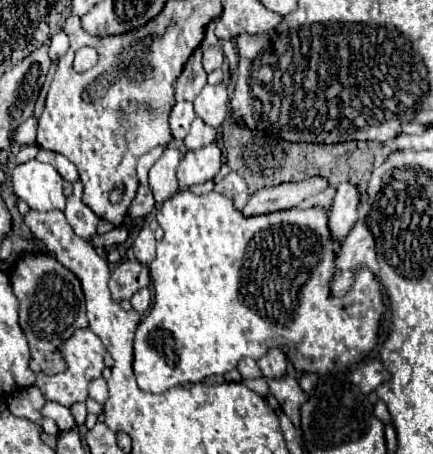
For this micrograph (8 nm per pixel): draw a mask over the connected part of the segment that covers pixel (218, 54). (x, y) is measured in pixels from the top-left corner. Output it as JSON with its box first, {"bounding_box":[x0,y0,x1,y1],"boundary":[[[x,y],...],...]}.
{"bounding_box":[203,45,223,73],"boundary":[[[219,45],[209,47],[207,51],[203,51],[203,67],[205,67],[205,71],[207,71],[207,73],[211,73],[211,71],[219,69],[219,67],[221,67],[221,63],[223,63],[223,51],[221,51],[221,47],[219,47]]]}

